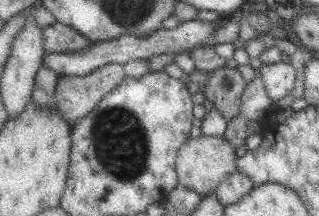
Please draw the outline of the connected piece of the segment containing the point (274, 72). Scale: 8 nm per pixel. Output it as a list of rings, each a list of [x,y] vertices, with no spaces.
[[[281,61],[263,65],[258,71],[261,72],[261,81],[265,85],[265,91],[273,102],[287,97],[293,91],[296,75],[292,64]]]

